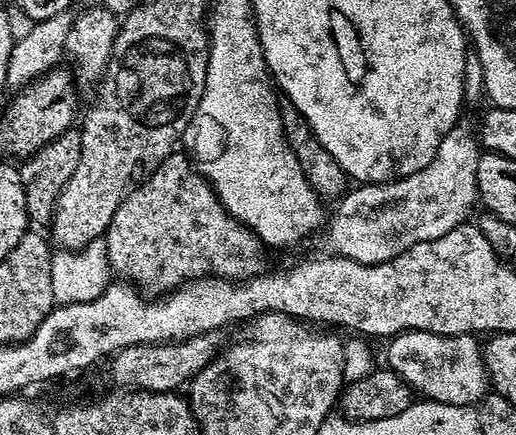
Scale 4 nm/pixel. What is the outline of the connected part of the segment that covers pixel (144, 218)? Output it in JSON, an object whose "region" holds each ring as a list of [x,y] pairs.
{"region":[[[176,156],[165,157],[140,186],[137,184],[129,188],[118,211],[114,211],[114,219],[110,219],[108,232],[102,238],[109,270],[144,295],[170,293],[181,285],[195,281],[197,277],[211,275],[233,282],[257,276],[265,268],[264,261],[260,258],[266,252],[264,242],[256,236],[253,229],[247,229],[242,222],[227,213],[208,180],[187,156]]]}

